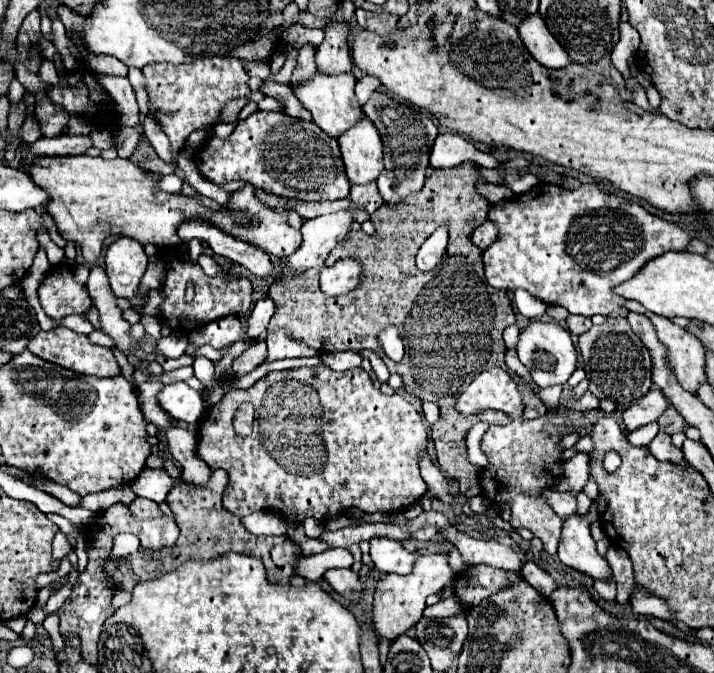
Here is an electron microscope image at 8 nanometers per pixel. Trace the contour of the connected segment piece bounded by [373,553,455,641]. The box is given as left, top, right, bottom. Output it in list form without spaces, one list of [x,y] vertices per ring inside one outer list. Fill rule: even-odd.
[[[435,553],[435,555],[421,555],[415,561],[415,567],[409,575],[383,575],[375,587],[373,597],[373,625],[381,637],[395,639],[403,635],[409,627],[413,627],[425,609],[425,599],[433,593],[439,593],[445,585],[451,583],[455,573],[449,567],[449,555]]]

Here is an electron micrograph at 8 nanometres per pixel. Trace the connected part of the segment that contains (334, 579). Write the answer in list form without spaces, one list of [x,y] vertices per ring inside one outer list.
[[[329,569],[329,571],[323,575],[323,579],[325,579],[341,597],[345,597],[345,599],[349,599],[349,601],[355,601],[355,599],[359,597],[361,589],[363,589],[357,573],[351,571],[351,569]]]

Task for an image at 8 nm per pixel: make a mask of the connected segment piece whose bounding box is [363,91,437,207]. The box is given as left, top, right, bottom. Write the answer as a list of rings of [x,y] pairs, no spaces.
[[[375,91],[371,99],[363,105],[363,113],[373,119],[383,139],[385,169],[377,179],[379,195],[389,207],[395,207],[397,203],[403,203],[405,197],[413,195],[415,191],[421,191],[425,181],[425,169],[429,167],[429,151],[437,137],[437,127],[429,117],[379,91]]]

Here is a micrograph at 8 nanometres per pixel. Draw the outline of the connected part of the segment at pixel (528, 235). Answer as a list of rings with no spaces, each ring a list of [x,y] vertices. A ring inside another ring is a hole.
[[[539,183],[529,193],[517,195],[501,205],[491,205],[489,221],[499,227],[499,237],[483,251],[487,283],[505,291],[523,287],[545,303],[563,305],[569,313],[585,317],[593,317],[597,313],[609,317],[619,311],[625,305],[625,299],[613,291],[617,285],[637,275],[651,259],[667,251],[687,251],[691,243],[689,233],[679,225],[647,213],[639,203],[627,203],[625,197],[603,193],[595,185],[563,189],[559,185]]]

